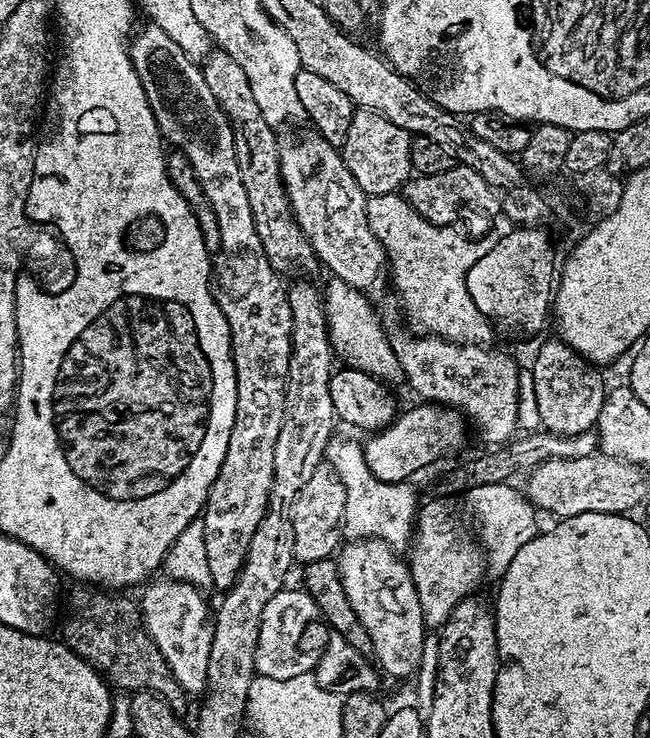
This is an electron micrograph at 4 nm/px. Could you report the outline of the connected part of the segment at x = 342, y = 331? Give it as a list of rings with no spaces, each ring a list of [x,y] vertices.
[[[329,279],[328,289],[323,289],[324,313],[328,319],[328,337],[332,340],[332,351],[340,356],[349,368],[369,372],[377,378],[401,375],[400,363],[392,349],[392,341],[380,329],[380,320],[372,313],[369,297],[363,292],[354,290],[346,282]]]

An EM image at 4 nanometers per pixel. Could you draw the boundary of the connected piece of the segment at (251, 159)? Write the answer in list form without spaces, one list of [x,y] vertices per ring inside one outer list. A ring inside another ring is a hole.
[[[219,50],[209,51],[202,61],[202,71],[206,78],[206,86],[210,86],[210,94],[218,102],[218,106],[226,114],[226,118],[232,124],[234,134],[234,146],[236,147],[236,161],[238,162],[238,174],[242,186],[246,186],[246,198],[250,200],[250,214],[254,214],[254,230],[262,242],[262,250],[275,272],[287,274],[287,272],[300,272],[296,274],[308,274],[318,268],[316,251],[310,246],[306,234],[298,226],[296,216],[288,205],[288,195],[284,189],[284,180],[280,177],[280,153],[282,144],[276,141],[277,129],[262,118],[262,110],[258,102],[254,102],[254,94],[250,90],[250,78],[246,78],[242,66],[230,58],[230,54]]]

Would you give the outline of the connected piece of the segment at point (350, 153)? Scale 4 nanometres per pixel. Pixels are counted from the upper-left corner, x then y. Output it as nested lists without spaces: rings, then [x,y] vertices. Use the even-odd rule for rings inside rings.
[[[353,111],[350,130],[342,149],[344,165],[354,174],[354,182],[362,186],[365,196],[381,196],[387,192],[403,189],[413,175],[410,162],[412,136],[402,126],[382,118],[382,114]]]

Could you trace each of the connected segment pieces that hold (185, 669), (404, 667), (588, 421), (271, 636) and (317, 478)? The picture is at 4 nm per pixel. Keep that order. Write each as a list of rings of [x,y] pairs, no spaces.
[[[153,579],[143,589],[144,597],[139,597],[138,600],[144,628],[150,638],[154,638],[158,650],[162,650],[166,666],[170,666],[174,678],[185,693],[203,693],[208,687],[207,667],[210,666],[212,641],[210,604],[208,608],[207,602],[204,601],[205,593],[194,584],[179,584],[177,580],[159,579]]]
[[[353,540],[339,549],[338,563],[342,590],[346,590],[358,622],[370,634],[375,663],[392,676],[411,678],[422,662],[426,627],[409,565],[396,556],[399,556],[397,549],[381,540]]]
[[[551,338],[536,352],[536,361],[532,364],[532,400],[536,403],[536,416],[540,419],[539,427],[545,432],[553,432],[559,436],[573,436],[583,432],[591,432],[598,422],[598,414],[602,414],[602,406],[606,395],[604,376],[599,367],[589,364],[571,346],[559,338]]]
[[[284,587],[281,592],[274,594],[274,598],[270,598],[270,602],[266,602],[266,610],[262,610],[262,622],[258,626],[258,650],[254,650],[257,677],[291,682],[298,678],[298,674],[315,669],[316,656],[300,645],[300,639],[312,623],[317,623],[320,611],[308,592],[296,588]]]
[[[321,462],[310,474],[306,486],[302,486],[298,498],[294,498],[292,507],[294,554],[301,565],[327,560],[341,547],[345,510],[346,486],[342,486],[342,478],[328,463]]]

